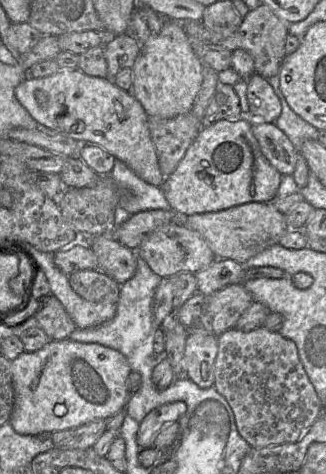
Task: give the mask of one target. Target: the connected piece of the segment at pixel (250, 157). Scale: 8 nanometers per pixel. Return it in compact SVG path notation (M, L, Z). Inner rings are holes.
M241 116L202 128L161 189L180 216L210 213L247 204L268 203L278 192L282 174L262 154L252 133L252 119Z

